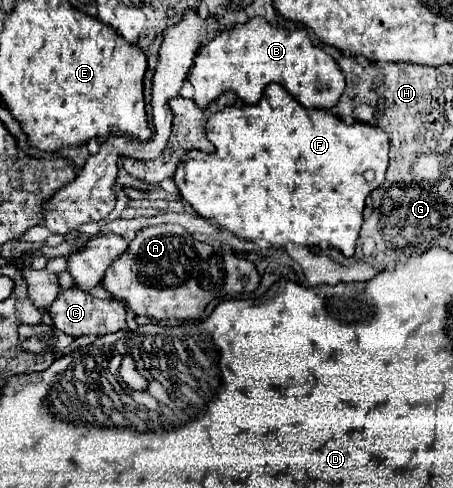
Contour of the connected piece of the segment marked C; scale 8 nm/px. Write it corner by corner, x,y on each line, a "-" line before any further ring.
70,288
58,294
54,304
48,308
54,328
62,330
64,334
70,334
74,338
78,336
104,336
108,332
126,330
126,308
120,300
100,300
90,296
88,292
78,292
78,288

